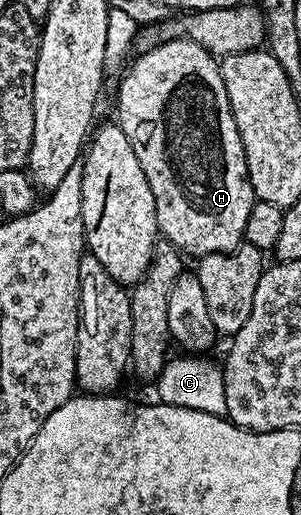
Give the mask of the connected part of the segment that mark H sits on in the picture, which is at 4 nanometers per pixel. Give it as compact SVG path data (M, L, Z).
M176 37L174 41L165 41L153 49L144 50L142 57L130 67L117 89L117 117L116 124L121 126L123 135L131 143L135 151L135 159L139 159L139 167L143 167L143 175L147 175L147 187L151 187L151 195L155 195L155 211L157 212L157 228L160 236L170 241L182 254L200 259L212 253L229 253L245 241L245 228L247 227L247 215L251 215L251 207L254 203L253 188L247 171L247 159L243 151L243 143L239 135L239 127L235 127L235 115L231 111L231 103L227 99L227 87L223 87L223 75L218 58L209 53L194 41L187 37Z

